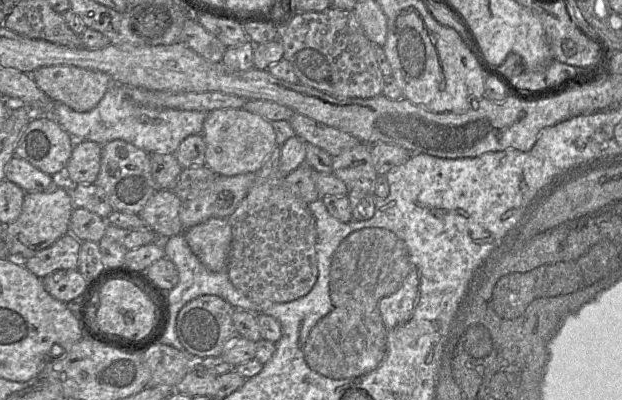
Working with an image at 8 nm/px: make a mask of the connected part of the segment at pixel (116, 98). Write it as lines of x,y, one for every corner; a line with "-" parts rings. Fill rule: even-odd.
113,81
113,84
106,91
101,101
92,110
88,112
77,112
61,102
55,102
50,116
75,140
94,141
103,146
112,140
121,139
143,149
149,154
174,154
185,138
190,135
202,133
207,113
196,110
186,111
170,108
151,109
142,107
129,100
123,94
123,86

